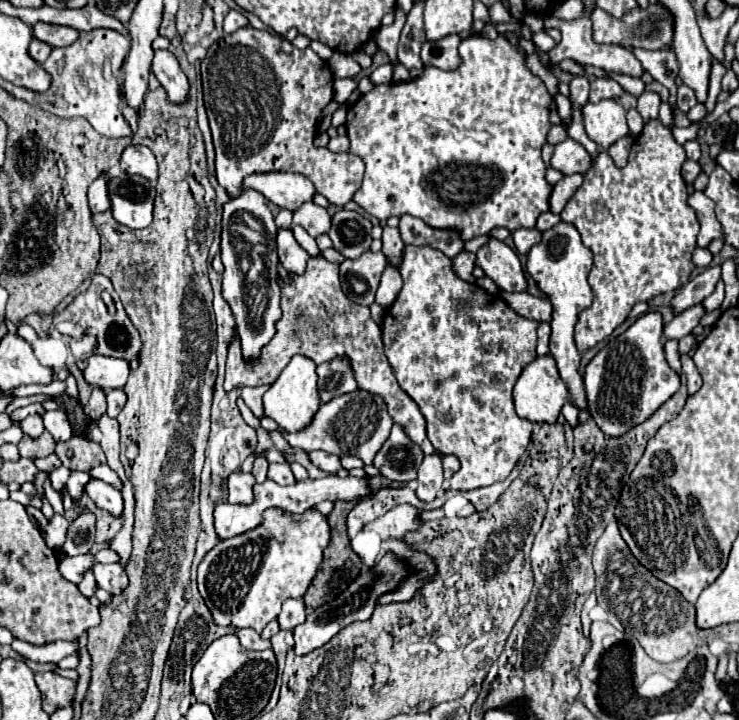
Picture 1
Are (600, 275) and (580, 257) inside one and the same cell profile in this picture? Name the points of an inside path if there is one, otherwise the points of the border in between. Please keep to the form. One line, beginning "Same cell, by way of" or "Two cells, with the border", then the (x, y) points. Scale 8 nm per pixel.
Two cells, with the border (565, 221), (572, 223), (579, 230), (585, 247), (588, 247), (593, 252), (593, 266), (588, 276), (588, 282), (594, 299), (593, 304), (583, 311)

